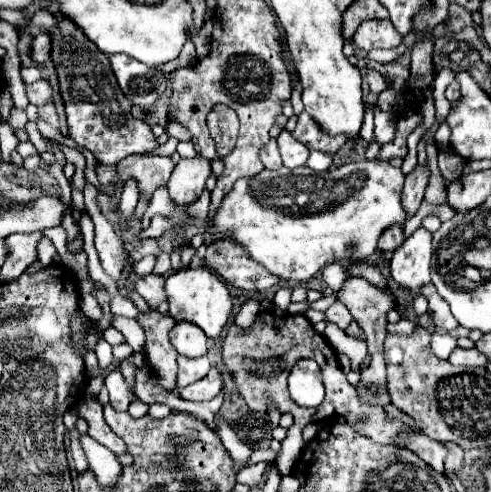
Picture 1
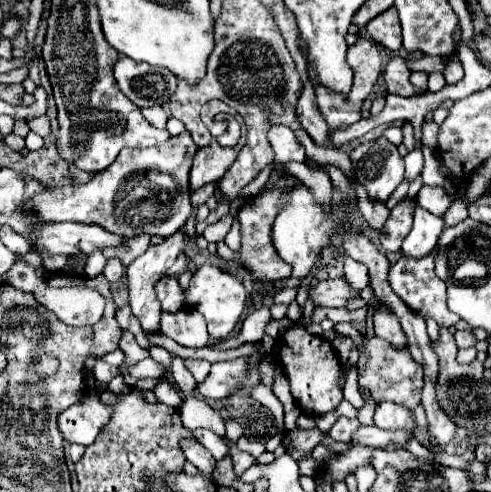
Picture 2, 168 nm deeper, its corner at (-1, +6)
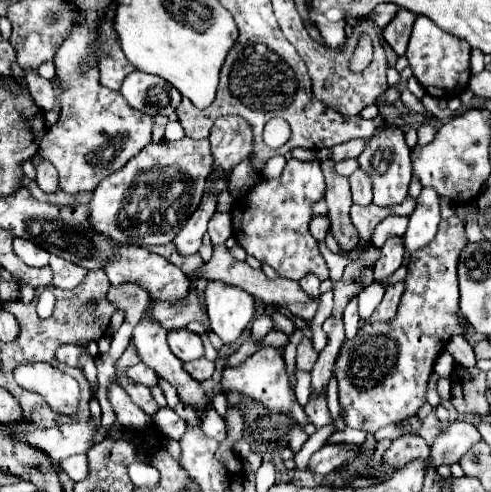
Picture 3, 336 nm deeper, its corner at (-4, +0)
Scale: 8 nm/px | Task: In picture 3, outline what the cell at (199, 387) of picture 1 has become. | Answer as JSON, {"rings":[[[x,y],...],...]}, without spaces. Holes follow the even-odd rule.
{"rings":[[[261,347],[259,351],[255,351],[249,359],[245,359],[243,363],[235,365],[235,367],[227,367],[223,371],[221,377],[223,389],[225,391],[237,391],[237,393],[245,393],[249,397],[253,397],[255,401],[261,401],[267,409],[275,411],[275,413],[283,413],[293,417],[297,423],[307,423],[307,415],[303,413],[303,407],[297,403],[297,397],[291,389],[289,383],[289,375],[285,369],[285,359],[283,353],[277,347]]]}

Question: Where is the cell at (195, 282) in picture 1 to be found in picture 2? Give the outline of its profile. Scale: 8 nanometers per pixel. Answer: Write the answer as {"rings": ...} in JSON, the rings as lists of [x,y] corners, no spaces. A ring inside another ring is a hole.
{"rings":[[[202,265],[192,275],[188,289],[184,289],[184,301],[186,301],[186,307],[196,309],[204,315],[204,319],[208,323],[210,337],[226,339],[234,331],[236,323],[240,321],[240,315],[242,315],[244,305],[246,305],[246,291],[244,291],[242,281],[236,279],[234,275],[222,271],[214,265]]]}

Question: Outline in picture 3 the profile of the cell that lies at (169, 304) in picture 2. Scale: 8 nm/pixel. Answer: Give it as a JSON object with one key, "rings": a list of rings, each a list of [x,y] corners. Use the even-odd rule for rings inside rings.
{"rings":[[[191,289],[191,293],[179,303],[155,303],[153,307],[149,307],[149,315],[153,315],[153,319],[157,319],[157,323],[161,323],[161,327],[165,327],[167,331],[183,329],[191,321],[199,321],[205,331],[211,331],[207,311],[199,303],[195,289]]]}

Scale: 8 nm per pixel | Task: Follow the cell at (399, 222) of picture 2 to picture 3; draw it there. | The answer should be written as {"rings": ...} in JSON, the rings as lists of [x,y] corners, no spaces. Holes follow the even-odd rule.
{"rings":[[[393,237],[381,247],[381,257],[373,265],[375,283],[385,283],[403,263],[403,237]]]}

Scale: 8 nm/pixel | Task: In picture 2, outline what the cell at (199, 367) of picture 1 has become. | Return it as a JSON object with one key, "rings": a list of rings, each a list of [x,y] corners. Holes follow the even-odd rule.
{"rings":[[[184,359],[184,365],[194,375],[194,379],[198,383],[204,381],[208,377],[208,373],[210,373],[210,363],[204,361],[204,359]]]}

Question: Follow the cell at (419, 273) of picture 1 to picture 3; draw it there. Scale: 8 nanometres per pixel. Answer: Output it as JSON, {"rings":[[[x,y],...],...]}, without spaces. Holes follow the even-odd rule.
{"rings":[[[425,187],[417,199],[417,207],[409,219],[409,227],[405,233],[407,251],[425,247],[429,243],[429,239],[435,237],[439,221],[441,221],[439,195],[437,195],[437,191]]]}

